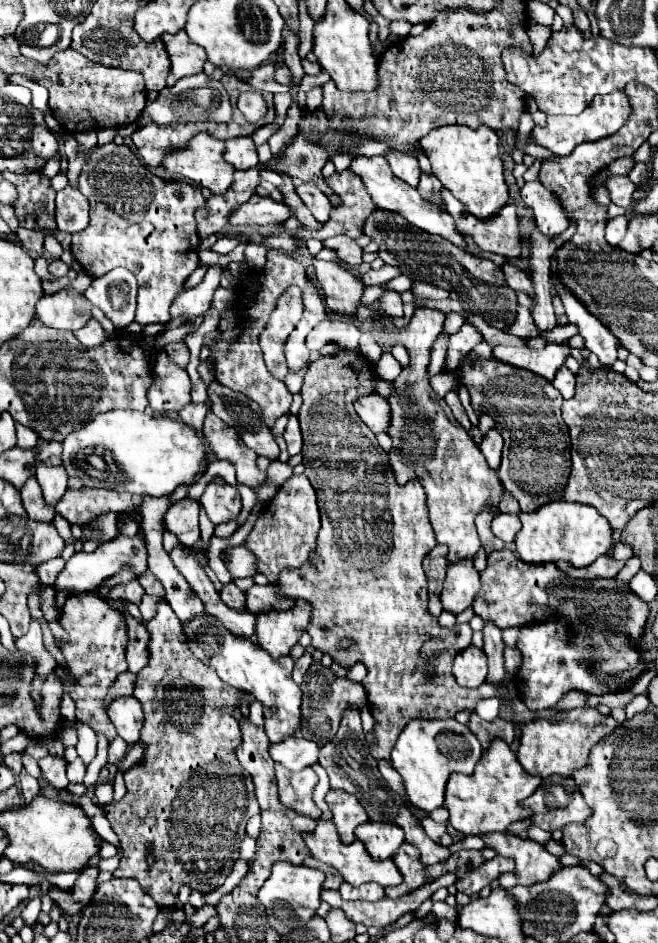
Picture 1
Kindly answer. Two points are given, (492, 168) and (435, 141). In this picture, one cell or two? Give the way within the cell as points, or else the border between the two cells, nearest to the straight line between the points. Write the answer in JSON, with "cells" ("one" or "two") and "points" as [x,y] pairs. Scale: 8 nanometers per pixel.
{"cells":"one","points":[[451,147]]}

